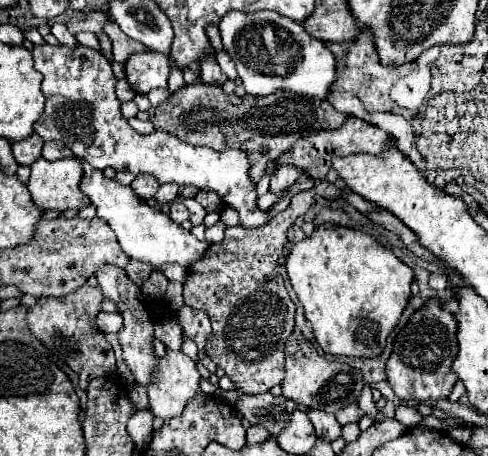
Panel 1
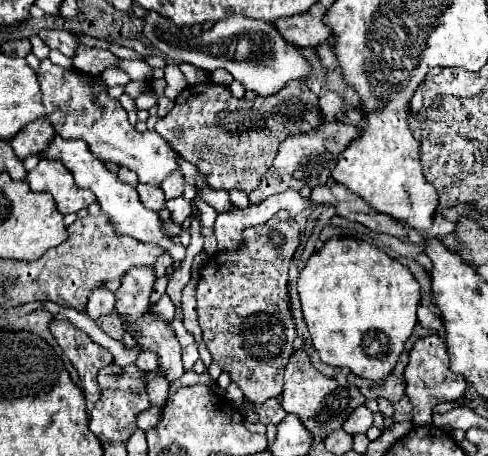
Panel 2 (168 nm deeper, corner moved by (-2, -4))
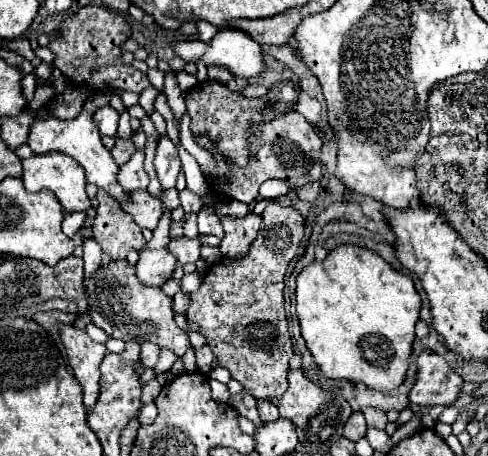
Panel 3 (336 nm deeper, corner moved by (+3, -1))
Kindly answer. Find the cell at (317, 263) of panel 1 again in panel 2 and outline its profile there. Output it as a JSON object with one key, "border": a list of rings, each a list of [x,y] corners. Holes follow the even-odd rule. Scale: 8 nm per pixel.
{"border":[[[335,236],[325,242],[321,252],[315,252],[307,260],[307,266],[299,276],[299,298],[313,346],[325,364],[349,368],[361,378],[385,380],[399,362],[403,346],[417,324],[415,312],[419,304],[419,282],[403,264],[389,258],[379,248],[353,238]]]}

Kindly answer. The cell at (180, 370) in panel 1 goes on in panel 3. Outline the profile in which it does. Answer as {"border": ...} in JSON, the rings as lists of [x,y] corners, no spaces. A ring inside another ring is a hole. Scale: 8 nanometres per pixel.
{"border":[[[110,261],[106,269],[98,269],[90,281],[88,289],[88,307],[92,323],[104,329],[114,339],[124,341],[152,341],[170,351],[188,351],[188,335],[176,327],[172,299],[166,297],[158,287],[146,287],[138,281],[134,269],[126,261]]]}

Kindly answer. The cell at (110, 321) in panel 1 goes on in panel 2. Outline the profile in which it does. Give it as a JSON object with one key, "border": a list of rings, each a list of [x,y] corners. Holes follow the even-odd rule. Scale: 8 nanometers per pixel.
{"border":[[[101,284],[101,286],[97,286],[97,288],[89,294],[87,312],[89,312],[89,316],[95,320],[95,318],[99,318],[101,314],[111,314],[111,312],[115,312],[113,304],[115,304],[113,292],[107,290],[107,288]]]}

